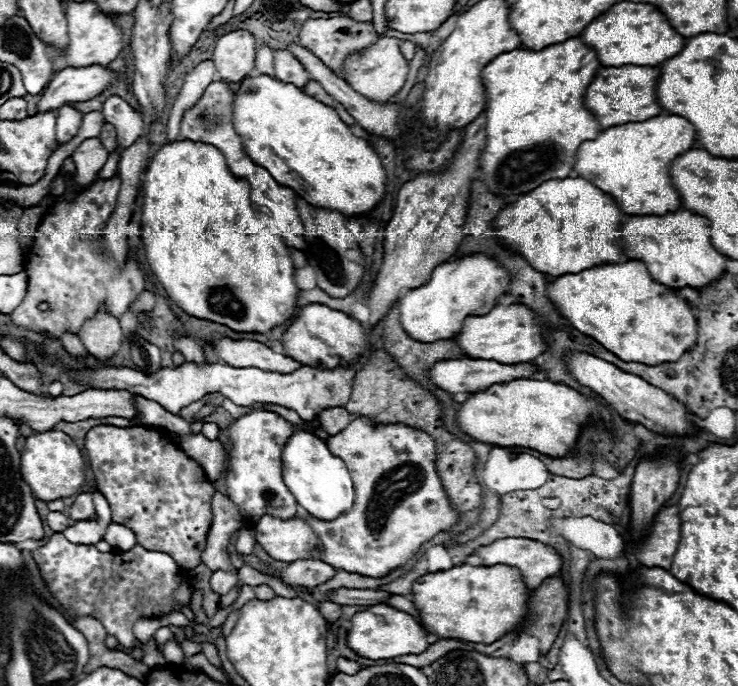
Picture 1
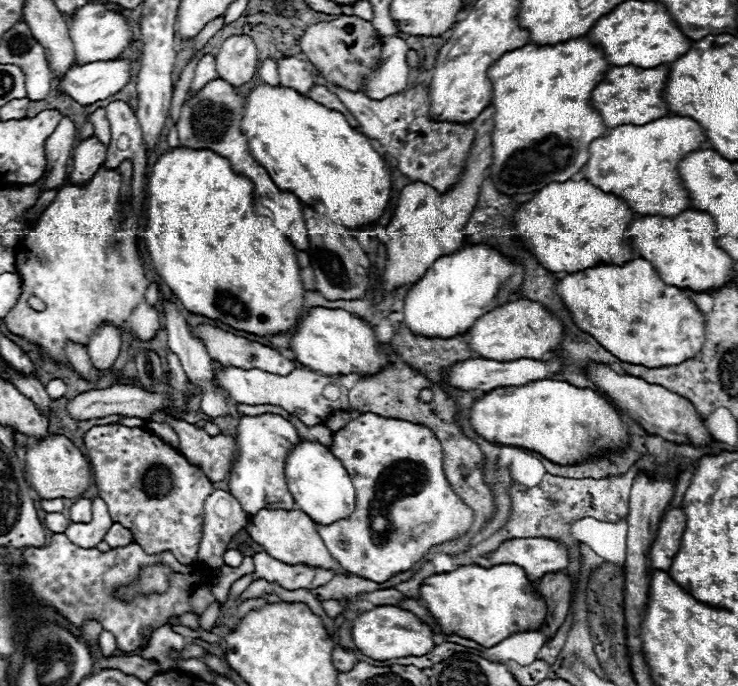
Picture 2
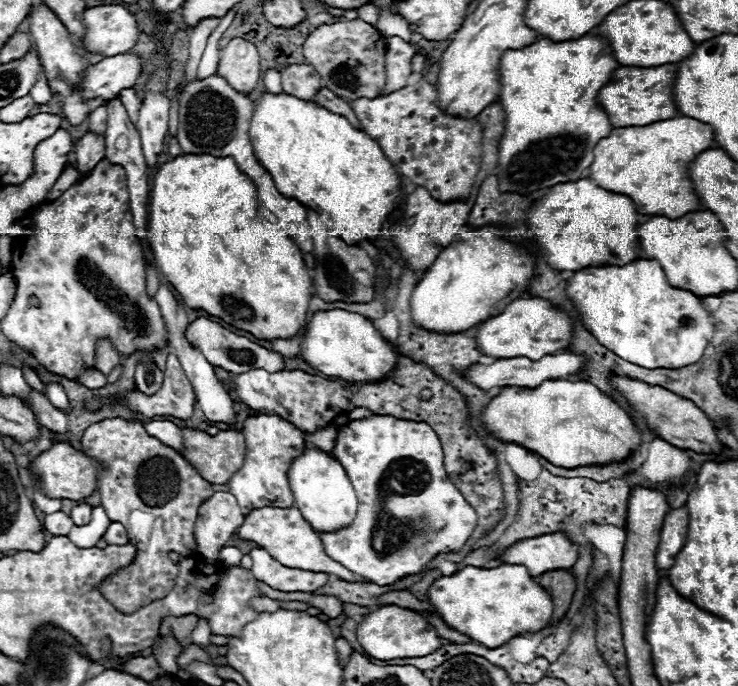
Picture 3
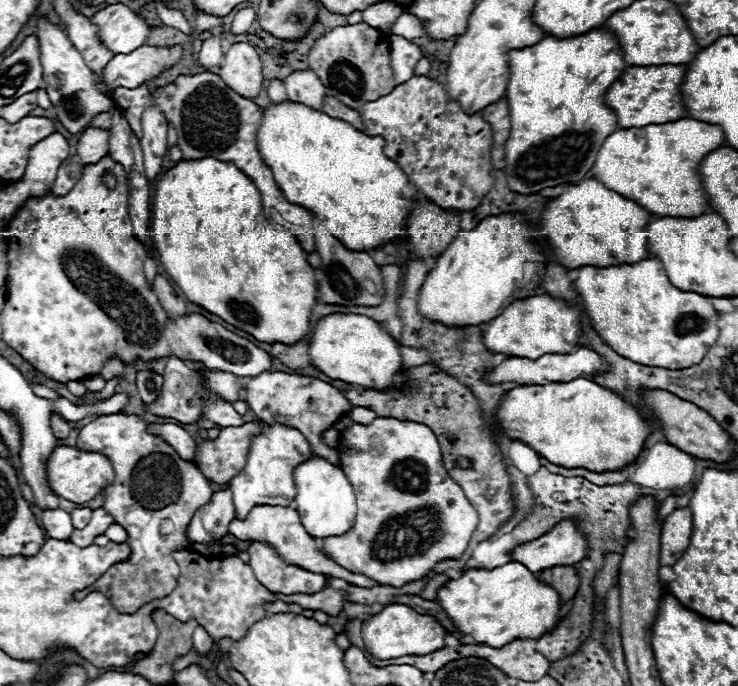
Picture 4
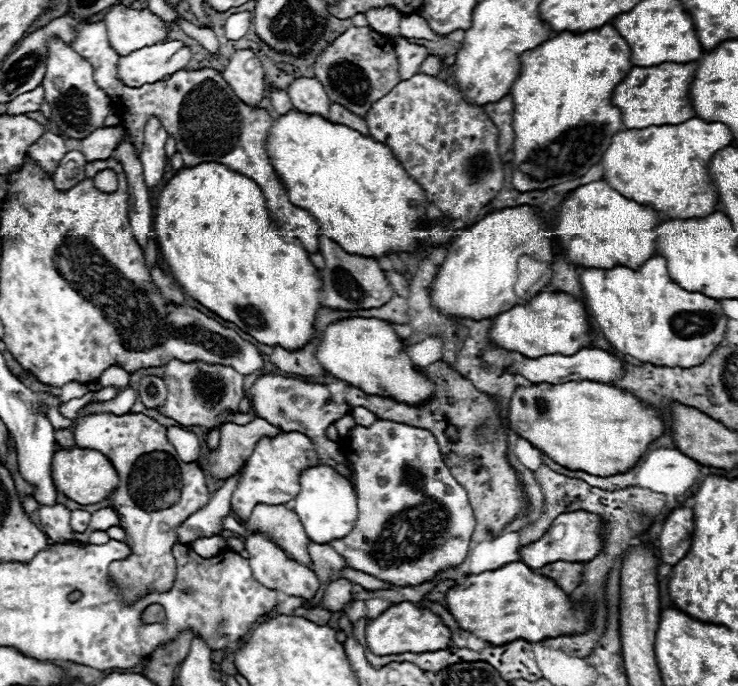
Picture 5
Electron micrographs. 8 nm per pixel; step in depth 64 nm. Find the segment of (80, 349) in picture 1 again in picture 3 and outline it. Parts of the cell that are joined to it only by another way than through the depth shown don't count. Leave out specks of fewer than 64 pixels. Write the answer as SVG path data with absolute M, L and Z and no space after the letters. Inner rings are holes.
M86 370L86 372L82 372L82 374L78 376L78 382L80 382L82 386L86 386L86 388L96 390L96 388L106 386L106 376L104 376L102 372L98 372L98 370Z

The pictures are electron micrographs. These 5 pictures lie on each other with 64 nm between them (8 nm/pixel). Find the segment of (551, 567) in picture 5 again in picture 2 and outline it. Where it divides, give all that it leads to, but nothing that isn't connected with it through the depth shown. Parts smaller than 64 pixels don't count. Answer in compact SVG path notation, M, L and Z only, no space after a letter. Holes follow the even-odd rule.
M562 572L544 574L536 582L536 590L542 594L542 598L546 598L548 604L548 616L540 630L546 632L548 638L552 638L568 614L572 602L572 580Z

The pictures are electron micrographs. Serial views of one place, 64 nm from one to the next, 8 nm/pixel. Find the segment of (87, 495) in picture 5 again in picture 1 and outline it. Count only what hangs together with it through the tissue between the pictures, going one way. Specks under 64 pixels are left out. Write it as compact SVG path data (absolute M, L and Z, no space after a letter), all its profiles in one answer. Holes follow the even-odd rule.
M42 432L42 434L32 434L26 438L26 446L22 452L20 460L20 470L24 482L32 488L32 494L38 500L50 502L54 498L66 498L78 494L78 488L84 484L84 458L78 450L78 446L72 442L72 438L64 432Z

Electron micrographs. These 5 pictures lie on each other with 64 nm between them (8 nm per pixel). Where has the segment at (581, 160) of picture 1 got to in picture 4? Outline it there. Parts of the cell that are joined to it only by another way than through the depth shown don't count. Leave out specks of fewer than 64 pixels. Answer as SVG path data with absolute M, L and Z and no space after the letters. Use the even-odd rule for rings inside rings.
M694 118L648 124L644 128L622 128L606 138L592 170L596 172L596 180L606 188L638 202L648 212L670 218L696 218L710 212L708 194L702 188L698 172L700 164L706 154L722 146L722 128Z

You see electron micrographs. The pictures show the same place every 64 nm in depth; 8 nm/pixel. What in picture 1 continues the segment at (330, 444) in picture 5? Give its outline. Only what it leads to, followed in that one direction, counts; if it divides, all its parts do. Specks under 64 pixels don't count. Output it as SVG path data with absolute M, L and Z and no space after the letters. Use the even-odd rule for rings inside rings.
M182 364L180 368L162 368L152 376L146 376L132 368L122 368L122 366L100 366L98 370L84 368L76 372L78 380L90 382L92 388L134 390L136 394L142 394L158 402L164 410L170 410L172 414L178 414L182 406L188 406L194 400L200 400L204 394L222 392L226 398L230 398L238 406L250 406L254 402L278 404L288 410L294 410L306 422L316 420L318 414L326 408L344 408L350 398L350 386L352 386L354 374L356 374L356 368L322 370L322 368L312 368L312 366L300 366L292 374L280 374L280 372L264 372L258 368L234 368L228 364L204 364L202 368L194 364Z

